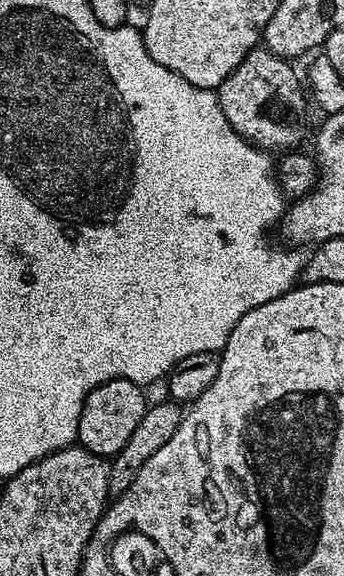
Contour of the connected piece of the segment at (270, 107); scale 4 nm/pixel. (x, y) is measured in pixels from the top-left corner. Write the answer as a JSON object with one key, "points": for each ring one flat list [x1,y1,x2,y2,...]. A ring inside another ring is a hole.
{"points":[[259,45,250,50,236,65,227,79,216,88,216,98,220,101,220,109,224,109,224,117,228,117,228,125,236,129,240,137,254,137,254,143,260,137,260,127,270,125,276,121,276,115,286,109,286,103,292,95,304,94,304,83,293,71,291,64,272,53,264,45]]}

